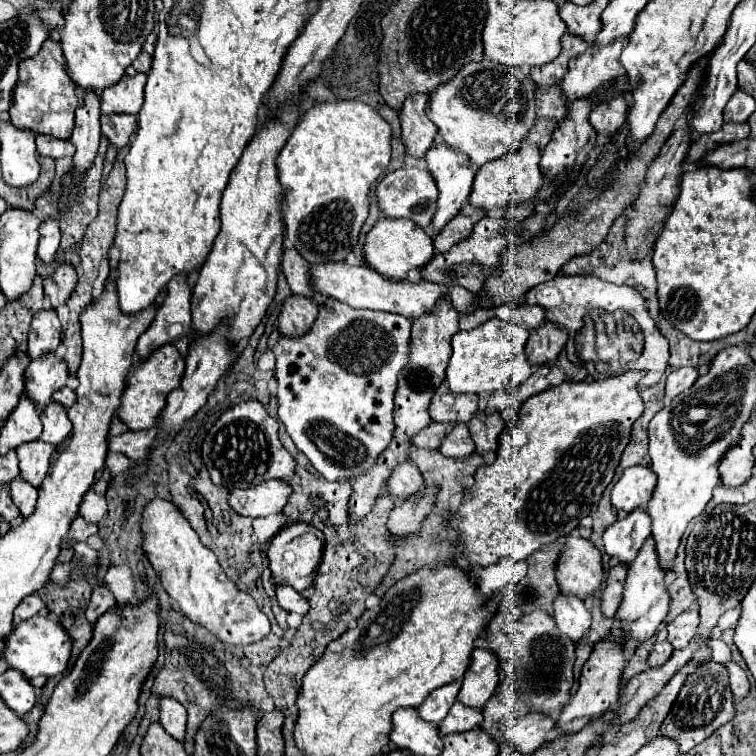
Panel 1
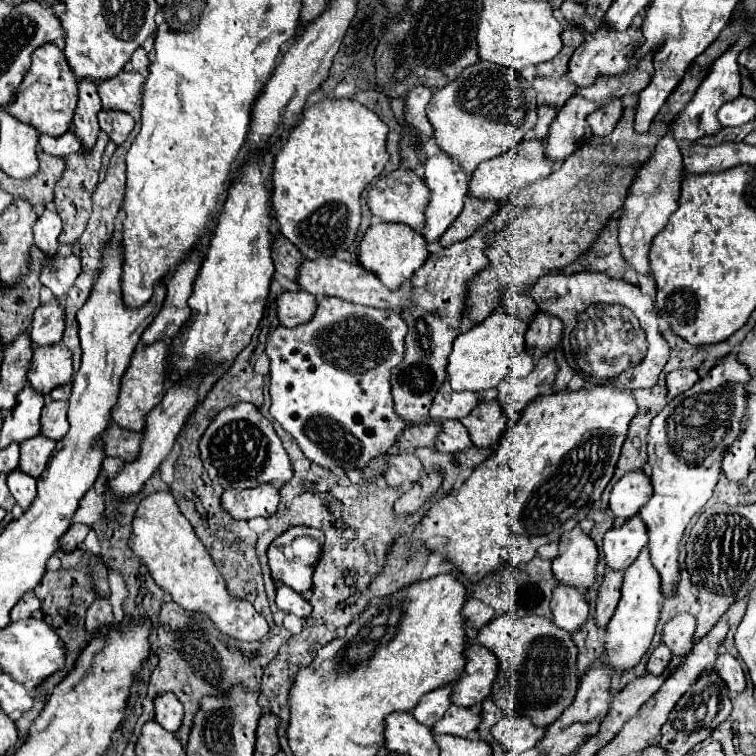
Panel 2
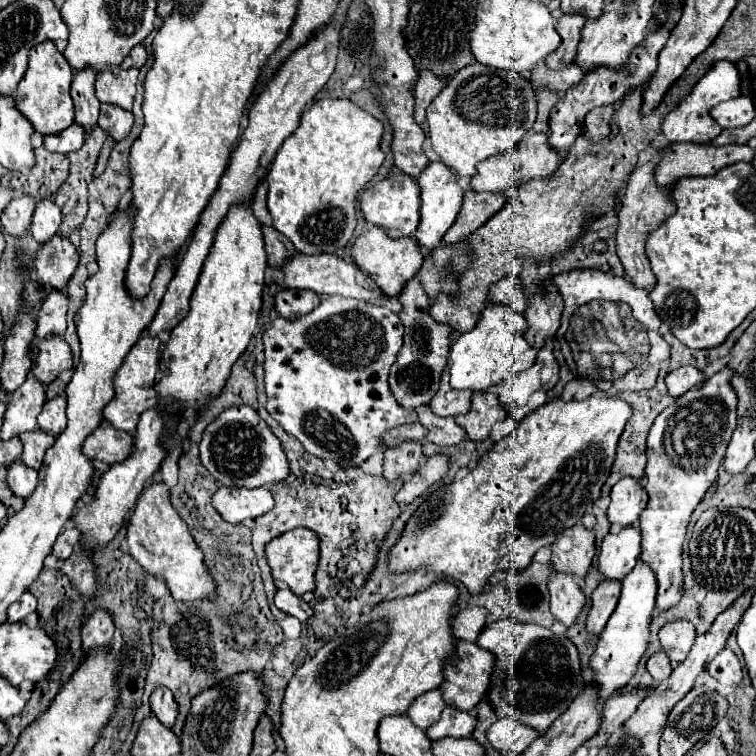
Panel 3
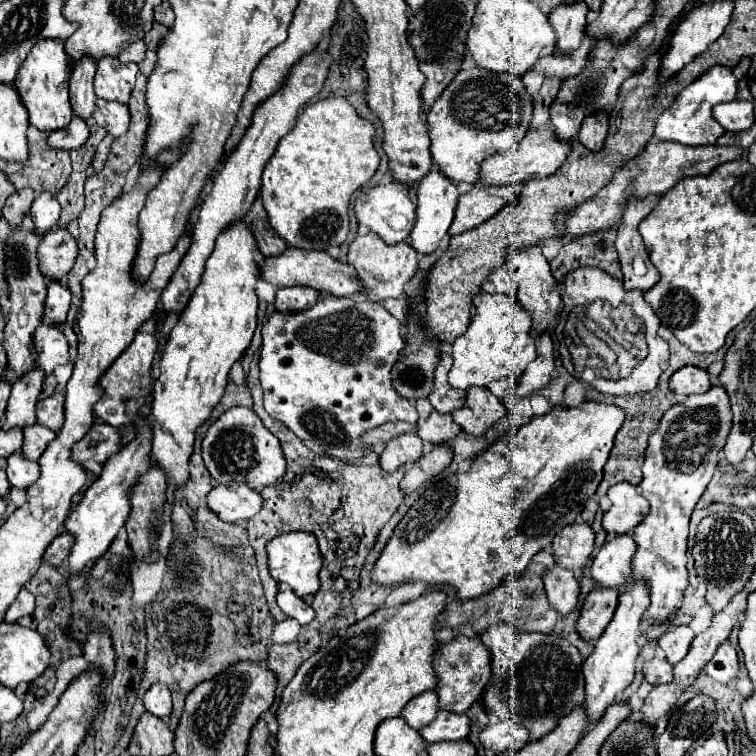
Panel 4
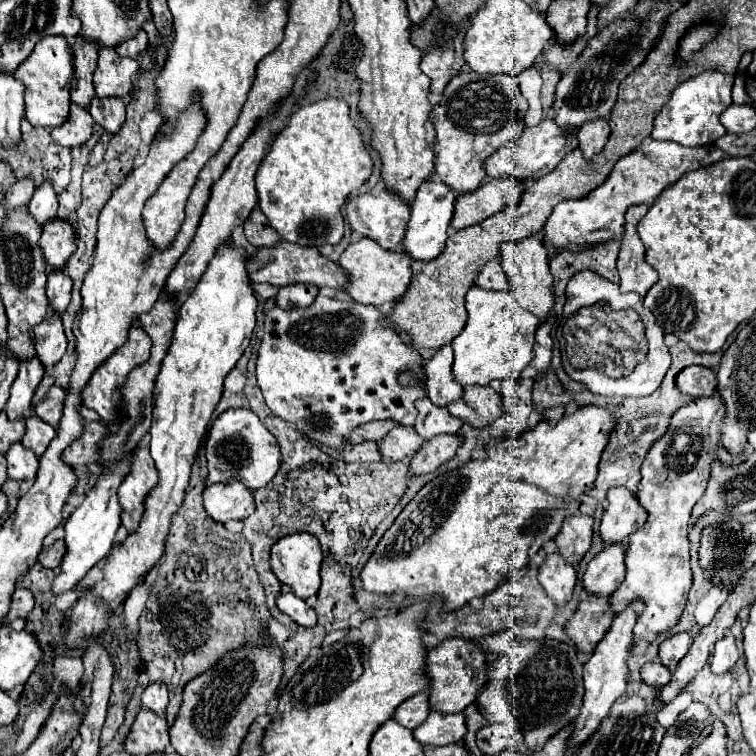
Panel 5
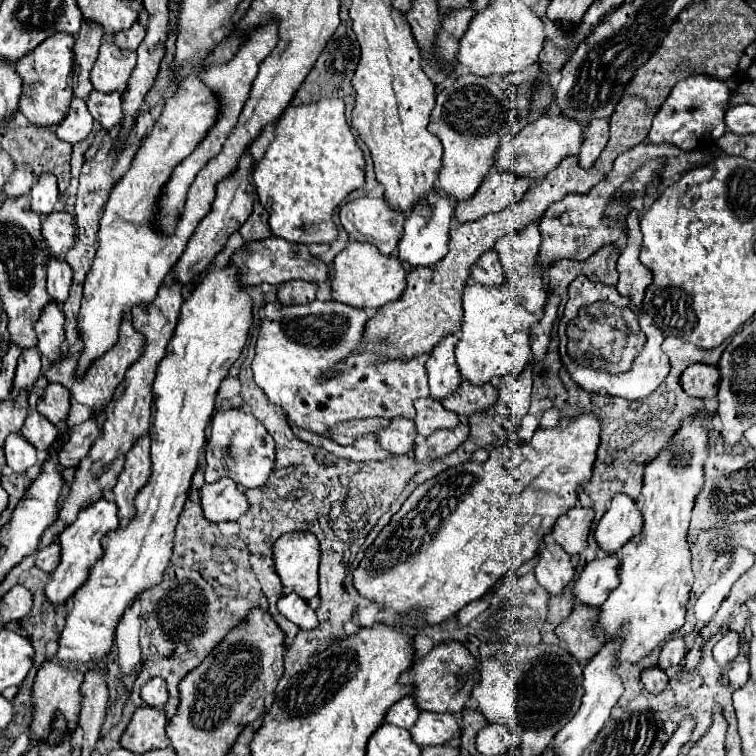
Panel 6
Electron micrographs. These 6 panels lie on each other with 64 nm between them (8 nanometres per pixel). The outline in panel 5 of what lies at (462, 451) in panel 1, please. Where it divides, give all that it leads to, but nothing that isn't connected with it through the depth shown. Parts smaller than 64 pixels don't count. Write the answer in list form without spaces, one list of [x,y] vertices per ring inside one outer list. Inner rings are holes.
[[[428,398],[416,400],[416,408],[418,408],[418,418],[414,428],[424,440],[432,440],[434,436],[440,434],[456,434],[462,426],[462,422],[450,416],[446,408],[436,408]]]

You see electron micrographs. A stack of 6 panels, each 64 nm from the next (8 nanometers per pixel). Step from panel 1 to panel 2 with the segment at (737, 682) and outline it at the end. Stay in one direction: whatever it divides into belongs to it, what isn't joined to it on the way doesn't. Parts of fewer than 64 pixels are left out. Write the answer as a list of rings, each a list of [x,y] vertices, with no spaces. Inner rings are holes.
[[[726,654],[726,656],[718,658],[716,664],[714,664],[714,668],[716,668],[716,672],[720,672],[720,678],[728,684],[728,688],[730,688],[732,694],[740,694],[740,692],[746,690],[744,670],[742,670],[740,662],[734,656]]]

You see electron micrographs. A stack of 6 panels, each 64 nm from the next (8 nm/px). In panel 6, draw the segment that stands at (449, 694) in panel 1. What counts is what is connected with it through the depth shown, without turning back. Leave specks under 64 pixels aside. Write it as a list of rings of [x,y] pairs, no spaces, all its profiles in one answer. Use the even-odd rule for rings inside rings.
[[[406,696],[406,698],[398,700],[398,702],[388,710],[384,722],[390,722],[390,724],[396,724],[396,726],[400,726],[400,728],[410,730],[410,728],[416,724],[418,716],[420,716],[420,708],[418,708],[416,700],[414,700],[412,696]]]

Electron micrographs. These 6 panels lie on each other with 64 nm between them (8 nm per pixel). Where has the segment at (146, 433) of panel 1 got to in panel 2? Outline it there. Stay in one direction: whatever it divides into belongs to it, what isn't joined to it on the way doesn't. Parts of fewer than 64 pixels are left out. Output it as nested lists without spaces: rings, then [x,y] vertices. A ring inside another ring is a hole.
[[[108,428],[102,436],[106,444],[106,456],[120,456],[124,462],[134,462],[140,456],[144,432],[130,432],[122,428]]]

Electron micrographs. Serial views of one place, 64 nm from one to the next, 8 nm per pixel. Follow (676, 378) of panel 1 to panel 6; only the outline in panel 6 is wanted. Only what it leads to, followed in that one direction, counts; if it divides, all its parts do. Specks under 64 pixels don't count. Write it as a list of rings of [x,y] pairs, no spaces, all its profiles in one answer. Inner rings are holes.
[[[692,364],[680,376],[680,386],[688,396],[714,398],[718,392],[718,368],[710,364]]]

